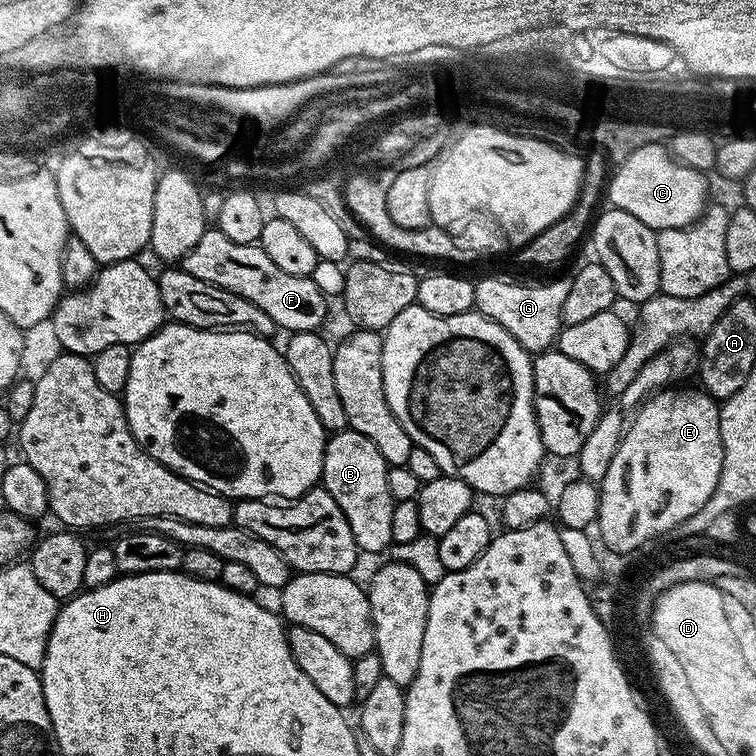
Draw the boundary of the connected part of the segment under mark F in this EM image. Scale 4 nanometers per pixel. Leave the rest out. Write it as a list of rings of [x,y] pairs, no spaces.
[[[215,226],[209,227],[202,238],[198,238],[198,246],[184,256],[182,266],[186,274],[194,274],[194,278],[202,278],[202,282],[230,290],[246,298],[246,302],[254,302],[254,306],[259,306],[274,318],[277,329],[284,331],[285,328],[288,334],[317,331],[328,312],[329,301],[322,290],[314,286],[311,276],[285,274],[270,262],[266,250],[262,250],[259,243],[230,242],[230,238]]]

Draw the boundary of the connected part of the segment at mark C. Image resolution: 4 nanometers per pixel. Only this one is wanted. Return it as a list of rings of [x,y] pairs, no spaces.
[[[661,141],[643,144],[621,161],[617,168],[606,188],[609,205],[633,215],[651,229],[685,228],[692,225],[708,206],[709,177],[681,163]]]

